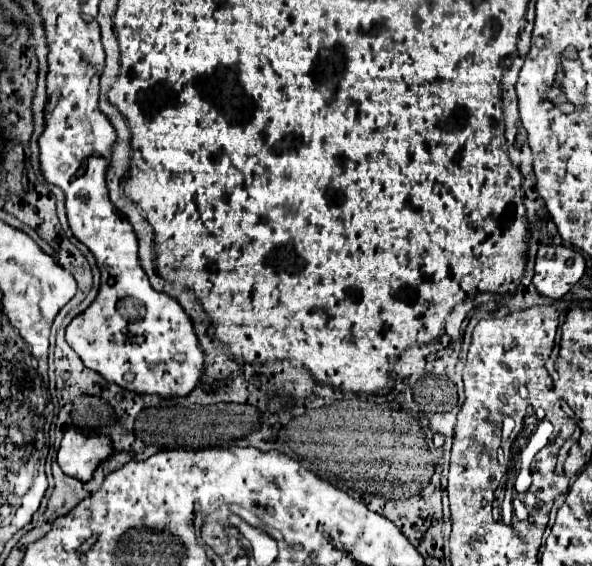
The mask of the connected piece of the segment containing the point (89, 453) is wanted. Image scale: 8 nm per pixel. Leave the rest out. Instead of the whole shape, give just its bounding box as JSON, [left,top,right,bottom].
[58,430,114,482]

